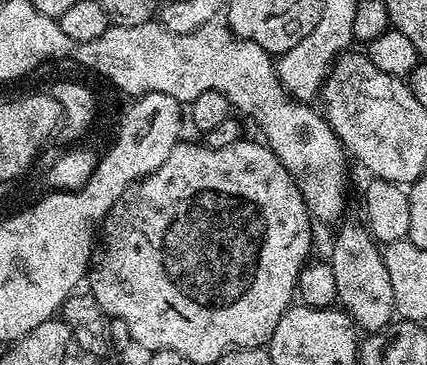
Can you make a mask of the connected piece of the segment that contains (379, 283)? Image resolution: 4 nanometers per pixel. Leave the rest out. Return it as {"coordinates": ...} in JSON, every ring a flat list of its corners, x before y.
{"coordinates":[[349,220,339,225,332,254,328,256,334,272,337,301,344,312,351,316,353,325,359,331,376,333,391,325,394,320,394,292,381,247,361,221]]}

